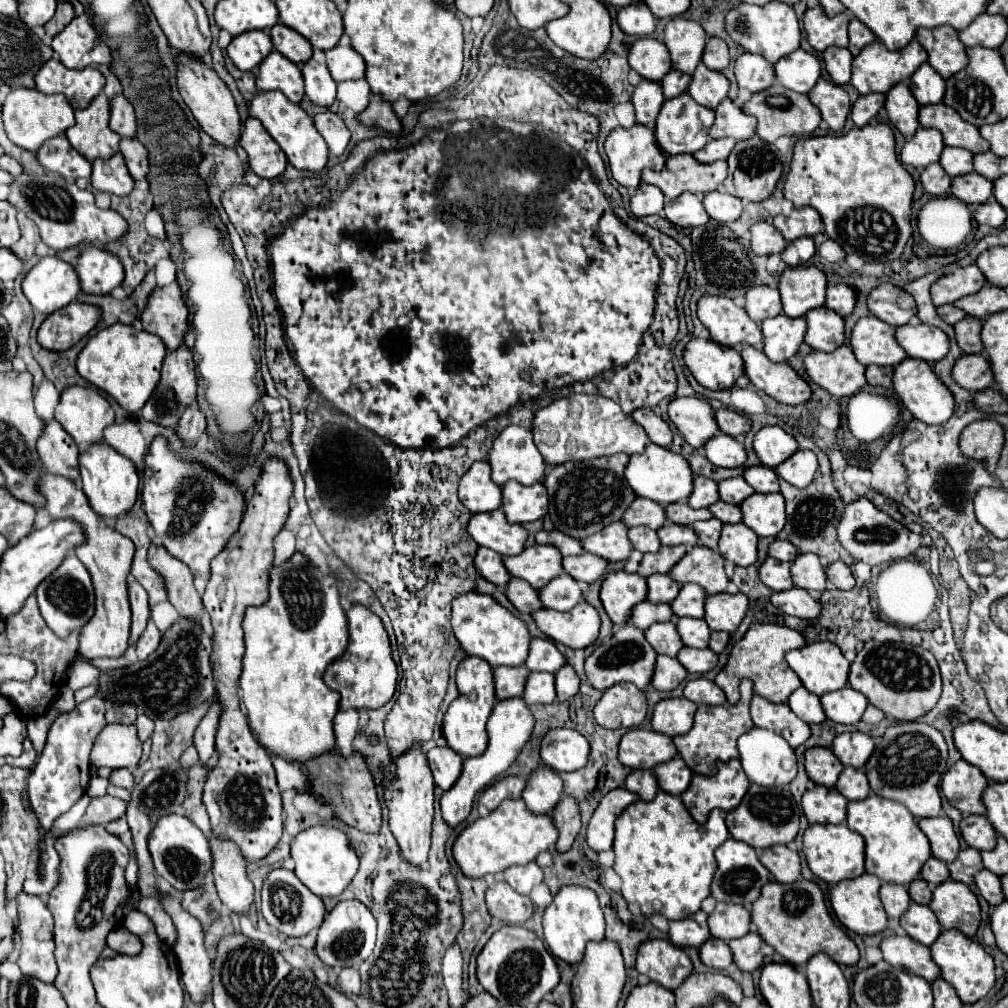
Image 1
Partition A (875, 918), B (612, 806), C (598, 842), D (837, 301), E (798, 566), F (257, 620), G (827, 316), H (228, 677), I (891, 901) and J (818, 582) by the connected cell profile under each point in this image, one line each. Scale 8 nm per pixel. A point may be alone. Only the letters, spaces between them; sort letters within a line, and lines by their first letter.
A
B C
D
E J
F
G
H
I

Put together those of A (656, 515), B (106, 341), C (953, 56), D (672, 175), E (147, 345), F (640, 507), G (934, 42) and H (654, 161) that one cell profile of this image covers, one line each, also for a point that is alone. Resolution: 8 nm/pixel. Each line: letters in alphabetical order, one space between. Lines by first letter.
A F
B E
C G
D
H

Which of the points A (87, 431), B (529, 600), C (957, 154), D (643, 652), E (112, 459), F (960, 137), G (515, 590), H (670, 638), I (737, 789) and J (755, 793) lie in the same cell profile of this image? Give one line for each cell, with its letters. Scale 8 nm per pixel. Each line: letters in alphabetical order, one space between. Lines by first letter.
A
B G
C
D
E
F
H
I
J

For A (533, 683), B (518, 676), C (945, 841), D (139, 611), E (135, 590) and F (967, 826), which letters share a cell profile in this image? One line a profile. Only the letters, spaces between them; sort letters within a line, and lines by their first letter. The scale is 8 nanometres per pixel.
A
B
C
D E
F

